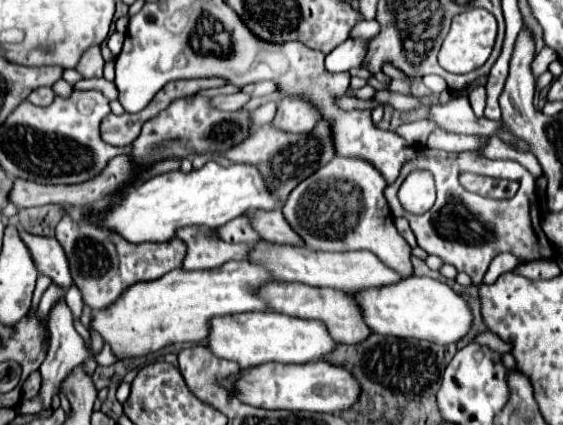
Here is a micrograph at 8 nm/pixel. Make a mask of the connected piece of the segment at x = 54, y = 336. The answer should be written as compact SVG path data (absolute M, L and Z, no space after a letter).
M59 299L51 311L49 311L49 349L47 349L47 357L45 357L45 363L41 363L39 371L41 371L41 377L43 377L43 385L41 385L41 397L43 397L43 407L45 409L51 409L51 397L55 393L59 393L59 383L67 377L67 373L83 363L85 359L91 357L89 349L85 347L85 341L83 337L75 331L75 325L73 325L73 315L71 315L71 309L67 307L65 299Z

